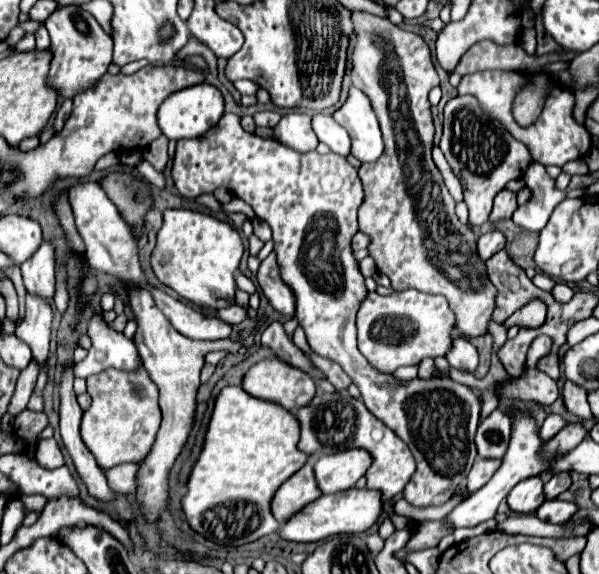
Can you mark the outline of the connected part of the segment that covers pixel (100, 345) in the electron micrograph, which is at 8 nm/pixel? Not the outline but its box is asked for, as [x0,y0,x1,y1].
[74,312,140,378]

